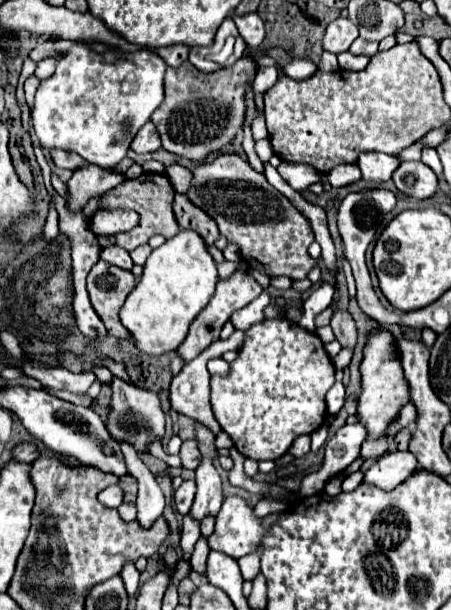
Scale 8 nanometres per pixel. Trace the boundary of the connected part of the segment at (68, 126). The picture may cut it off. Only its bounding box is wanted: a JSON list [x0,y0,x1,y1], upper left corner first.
[31,44,165,170]

